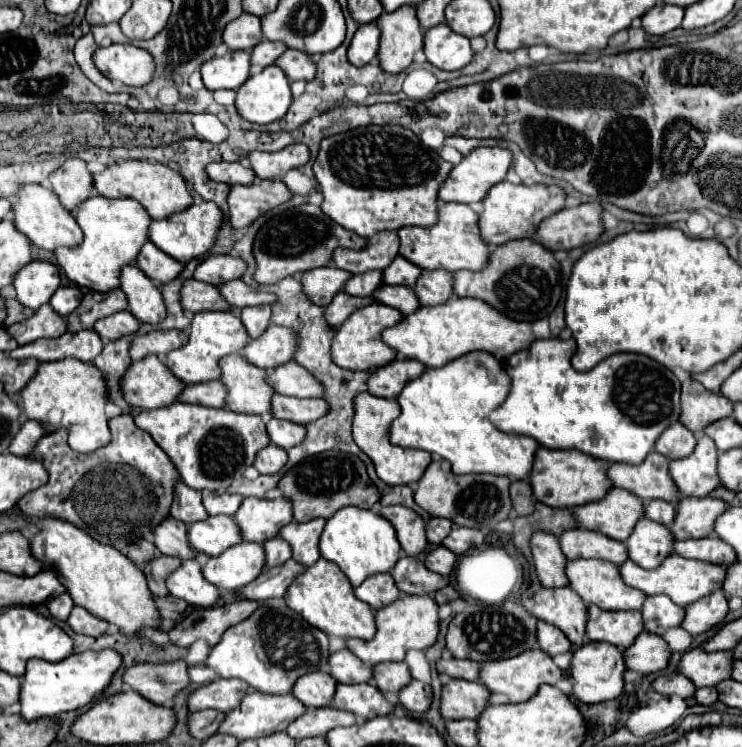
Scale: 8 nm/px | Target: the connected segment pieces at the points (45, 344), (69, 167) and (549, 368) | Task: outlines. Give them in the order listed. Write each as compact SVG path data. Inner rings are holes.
M80 330L76 334L66 332L58 338L40 338L36 342L18 346L10 352L10 356L16 360L36 358L40 362L56 362L72 356L82 362L92 362L102 352L102 348L102 338L94 330Z
M68 158L52 176L50 176L52 190L58 194L62 206L74 212L82 200L92 196L94 184L92 174L86 168L86 162L80 158Z
M550 338L512 354L506 360L512 390L506 402L490 412L490 422L508 434L536 438L544 448L574 448L612 462L644 462L658 436L680 418L678 378L656 360L630 352L608 356L590 372L576 372L570 364L574 352L572 338Z

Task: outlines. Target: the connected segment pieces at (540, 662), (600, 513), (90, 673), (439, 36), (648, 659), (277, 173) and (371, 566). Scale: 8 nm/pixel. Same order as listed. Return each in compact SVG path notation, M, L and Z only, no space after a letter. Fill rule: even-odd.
M534 648L534 650L528 650L528 652L522 652L514 658L508 658L508 660L494 660L494 662L486 662L482 672L480 672L480 678L482 682L488 686L490 692L502 692L510 698L510 702L526 702L530 700L532 696L536 696L538 692L538 686L540 684L556 684L560 682L562 678L566 676L564 670L560 670L552 658L548 654L544 654L540 648Z
M612 488L600 502L574 508L576 522L580 522L582 528L602 532L620 542L628 540L642 514L644 502L632 496L632 492L624 492L624 488Z
M88 650L82 654L72 654L62 662L46 662L34 658L28 662L28 672L24 674L22 680L20 714L26 720L38 720L84 708L110 686L112 676L120 668L120 664L122 656L116 650L98 650L98 652Z
M446 24L424 32L424 54L428 62L440 70L460 70L474 56L470 40L452 32Z
M642 632L636 642L624 650L624 660L628 670L636 670L642 674L660 672L668 666L672 658L672 650L660 636L652 636Z
M290 144L278 152L250 152L248 158L258 178L278 180L288 170L304 166L310 160L310 150L306 144Z
M354 506L342 508L328 518L320 538L322 558L334 562L348 576L352 586L360 586L372 574L392 570L400 558L400 550L402 548L396 538L396 530L386 518L374 514L372 510L360 510Z

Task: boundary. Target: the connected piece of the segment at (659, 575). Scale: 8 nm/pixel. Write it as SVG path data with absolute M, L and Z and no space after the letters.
M672 554L664 560L664 564L660 568L644 570L636 562L628 560L620 566L620 572L622 572L622 578L628 586L638 588L638 590L646 592L648 596L666 594L674 600L674 604L690 606L692 602L696 602L704 596L710 596L714 590L720 590L720 580L724 580L724 568L726 568L724 564L718 566L718 564L708 564L706 560L688 560L688 558Z

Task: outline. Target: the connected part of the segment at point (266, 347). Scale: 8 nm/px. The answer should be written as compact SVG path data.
M270 324L268 330L256 338L250 340L250 344L242 350L248 362L256 364L258 368L272 370L280 364L286 364L294 360L296 354L296 332Z

